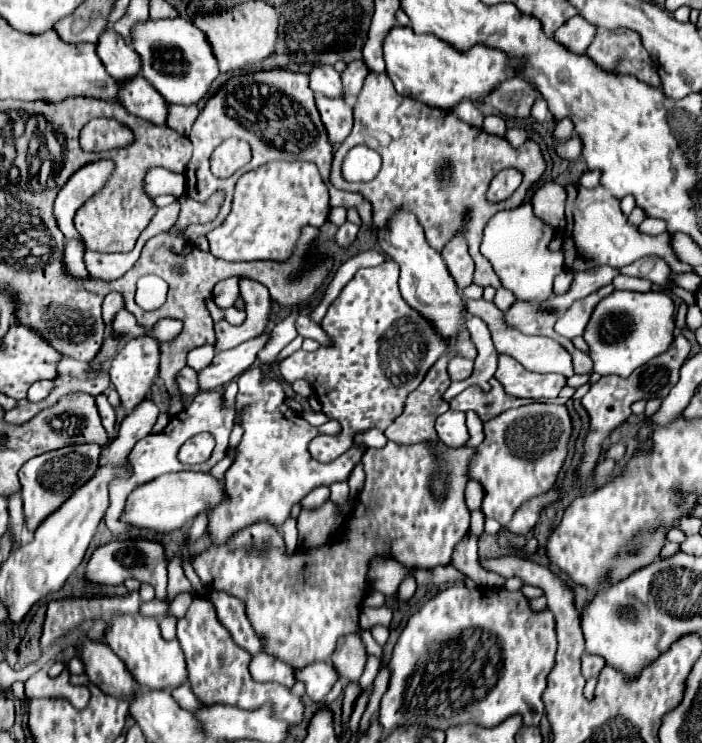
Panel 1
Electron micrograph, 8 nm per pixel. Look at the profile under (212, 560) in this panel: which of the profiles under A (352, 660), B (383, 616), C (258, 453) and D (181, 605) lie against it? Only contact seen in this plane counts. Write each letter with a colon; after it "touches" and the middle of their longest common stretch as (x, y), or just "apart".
A: touches (337, 640)
B: touches (358, 618)
C: touches (248, 525)
D: apart

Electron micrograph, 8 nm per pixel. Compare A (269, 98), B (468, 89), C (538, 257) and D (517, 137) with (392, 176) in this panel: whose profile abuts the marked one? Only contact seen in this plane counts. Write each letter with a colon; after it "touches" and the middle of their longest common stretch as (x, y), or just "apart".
A: touches (349, 190)
B: touches (411, 96)
C: touches (482, 237)
D: touches (514, 146)

